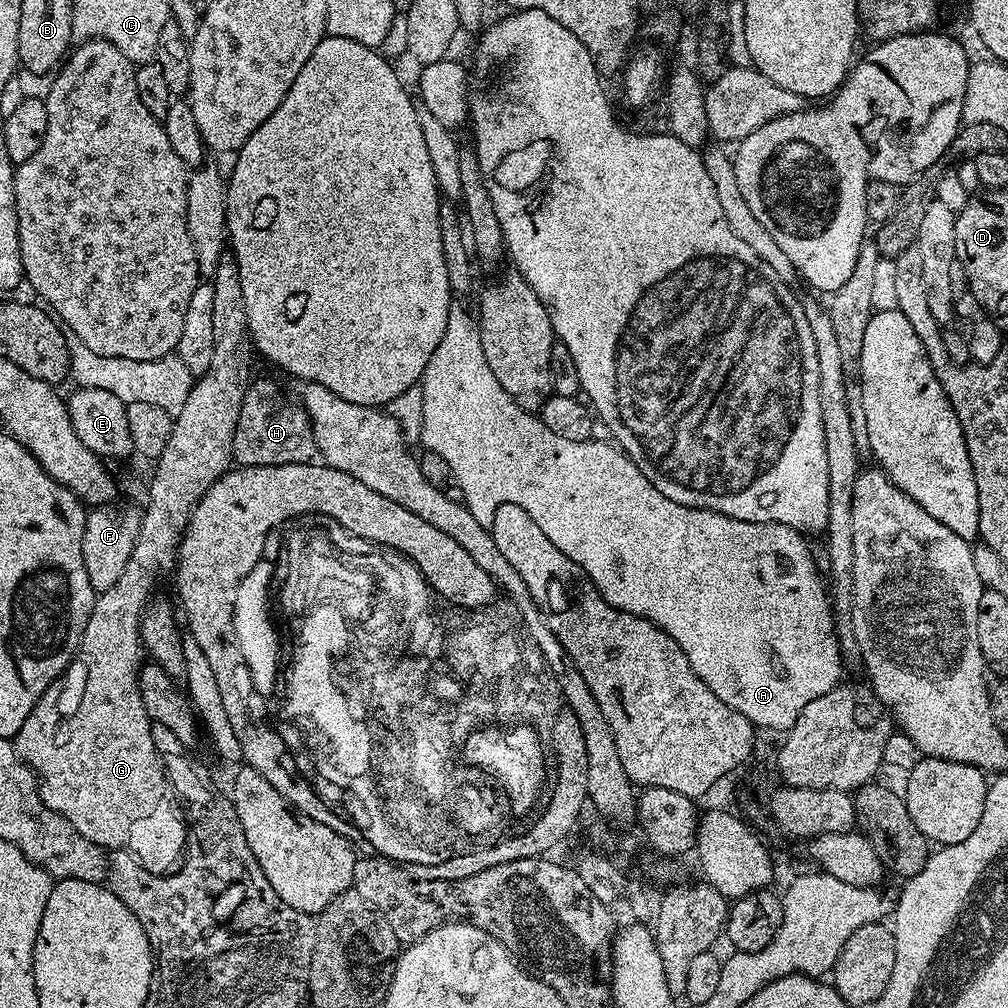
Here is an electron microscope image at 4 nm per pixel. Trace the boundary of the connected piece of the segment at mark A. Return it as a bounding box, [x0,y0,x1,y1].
[419,314,840,729]

